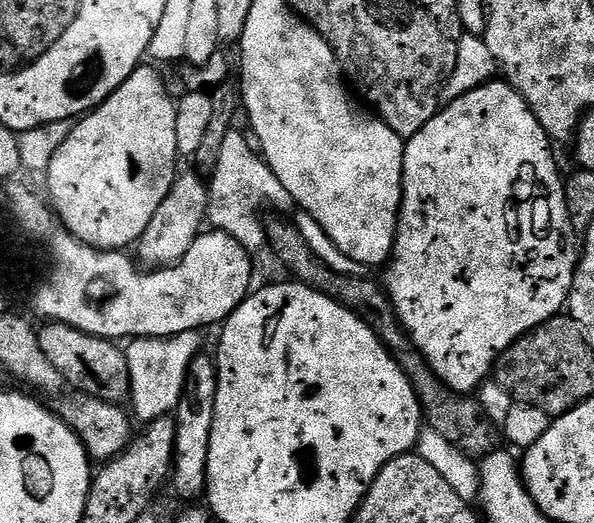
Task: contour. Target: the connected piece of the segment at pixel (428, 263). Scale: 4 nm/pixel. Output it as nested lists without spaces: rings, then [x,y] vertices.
[[[496,78],[478,86],[457,100],[449,100],[441,107],[418,134],[414,134],[404,145],[404,193],[400,199],[400,217],[396,223],[396,241],[392,255],[386,265],[383,287],[392,302],[392,309],[400,324],[408,332],[417,352],[421,352],[426,362],[451,392],[457,394],[475,393],[475,388],[484,379],[493,375],[496,359],[516,340],[521,340],[527,332],[533,332],[540,324],[545,324],[551,316],[559,316],[565,311],[568,295],[574,282],[578,263],[578,236],[572,231],[568,221],[564,183],[556,156],[552,153],[553,141],[548,139],[546,130],[534,118],[530,106],[503,79]]]

